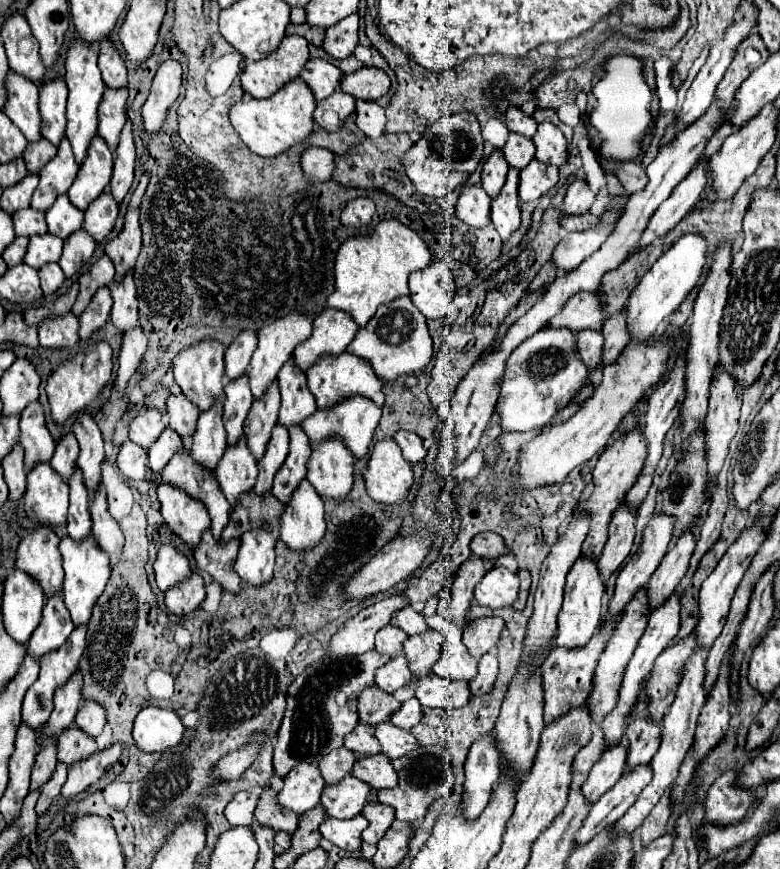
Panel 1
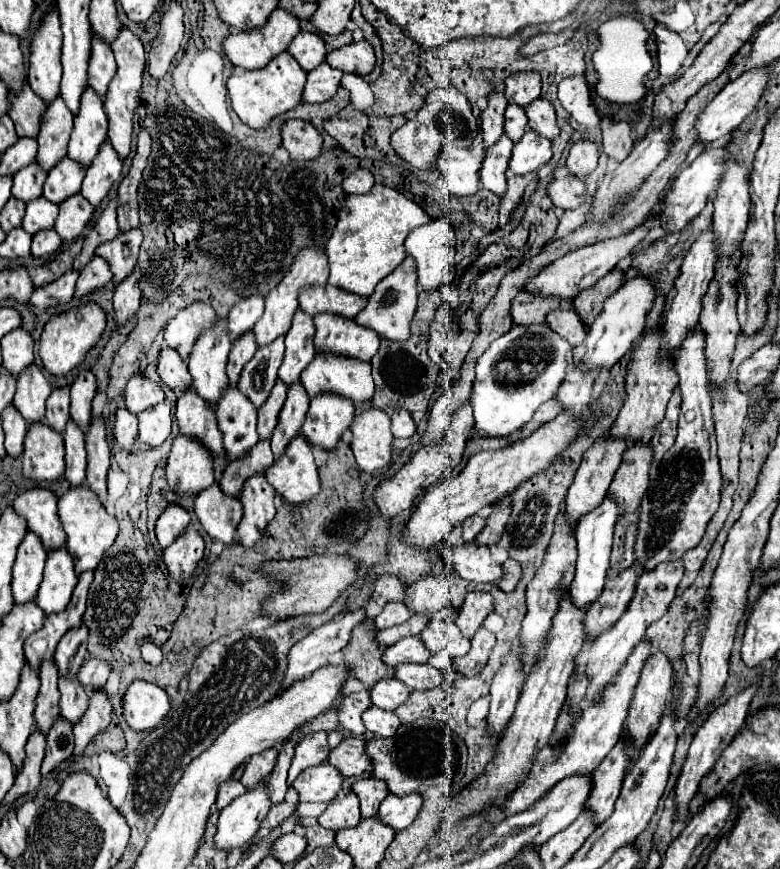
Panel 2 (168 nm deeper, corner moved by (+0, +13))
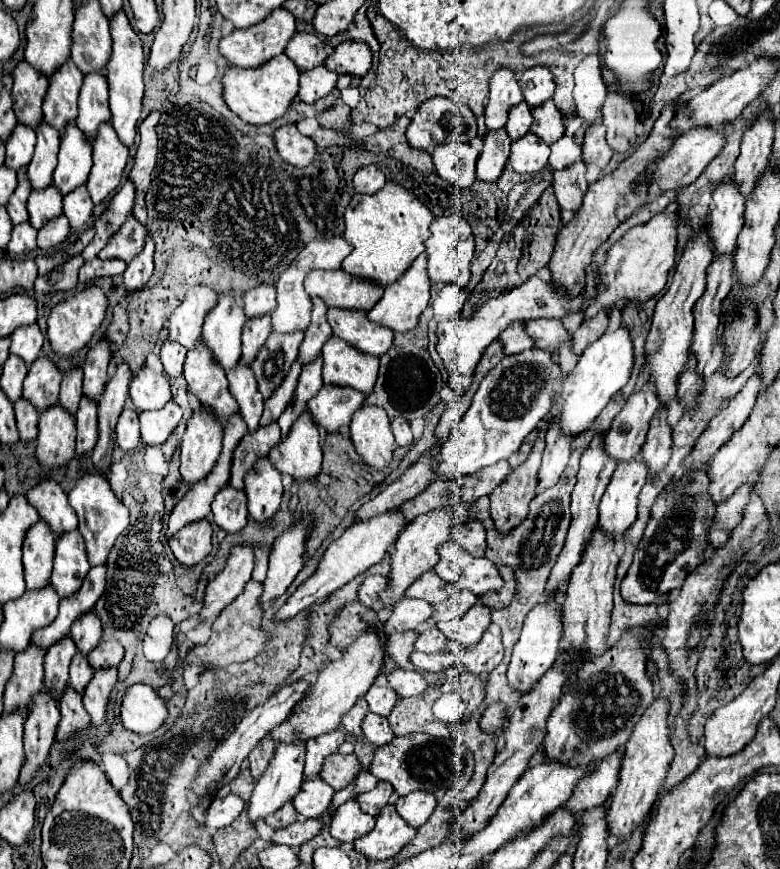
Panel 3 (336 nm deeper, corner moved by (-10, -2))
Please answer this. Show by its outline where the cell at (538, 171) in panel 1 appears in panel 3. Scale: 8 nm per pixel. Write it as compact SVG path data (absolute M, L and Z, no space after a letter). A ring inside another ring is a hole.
M533 132L513 142L509 166L517 174L537 174L547 166L547 160L549 160L549 146L541 138L533 136Z

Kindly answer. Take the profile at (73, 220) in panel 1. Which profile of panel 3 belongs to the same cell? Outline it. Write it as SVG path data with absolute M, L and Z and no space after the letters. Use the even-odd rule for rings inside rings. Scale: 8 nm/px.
M69 124L61 140L59 164L53 172L53 186L61 192L61 196L67 196L69 192L87 184L91 166L91 144L83 138L75 124Z

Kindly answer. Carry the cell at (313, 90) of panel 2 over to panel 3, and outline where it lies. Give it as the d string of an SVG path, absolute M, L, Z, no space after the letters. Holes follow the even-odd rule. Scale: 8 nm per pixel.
M325 66L315 68L313 72L301 72L301 88L299 100L305 104L315 104L337 88L337 74L329 72Z

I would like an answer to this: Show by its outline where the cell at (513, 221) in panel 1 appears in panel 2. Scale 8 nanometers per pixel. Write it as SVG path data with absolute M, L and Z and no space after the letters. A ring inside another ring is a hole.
M505 135L505 137L499 137L499 141L495 145L491 145L491 149L483 151L479 179L485 189L493 191L499 197L507 185L505 169L507 169L509 157L511 157L511 149L513 149L513 141Z

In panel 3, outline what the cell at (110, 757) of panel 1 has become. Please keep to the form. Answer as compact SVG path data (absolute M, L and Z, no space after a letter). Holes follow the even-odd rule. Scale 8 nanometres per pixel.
M113 668L93 674L93 680L89 682L89 688L85 690L85 696L83 696L83 706L91 716L93 728L107 722L107 704L115 684L117 684L117 670Z

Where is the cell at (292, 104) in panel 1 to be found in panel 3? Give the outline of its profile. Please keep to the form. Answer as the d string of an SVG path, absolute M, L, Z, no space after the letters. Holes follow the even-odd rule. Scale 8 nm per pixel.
M285 54L275 56L269 64L263 64L255 70L229 66L229 70L223 76L223 98L241 120L245 120L251 126L263 126L273 120L279 120L291 110L291 104L299 94L299 76L299 68Z

